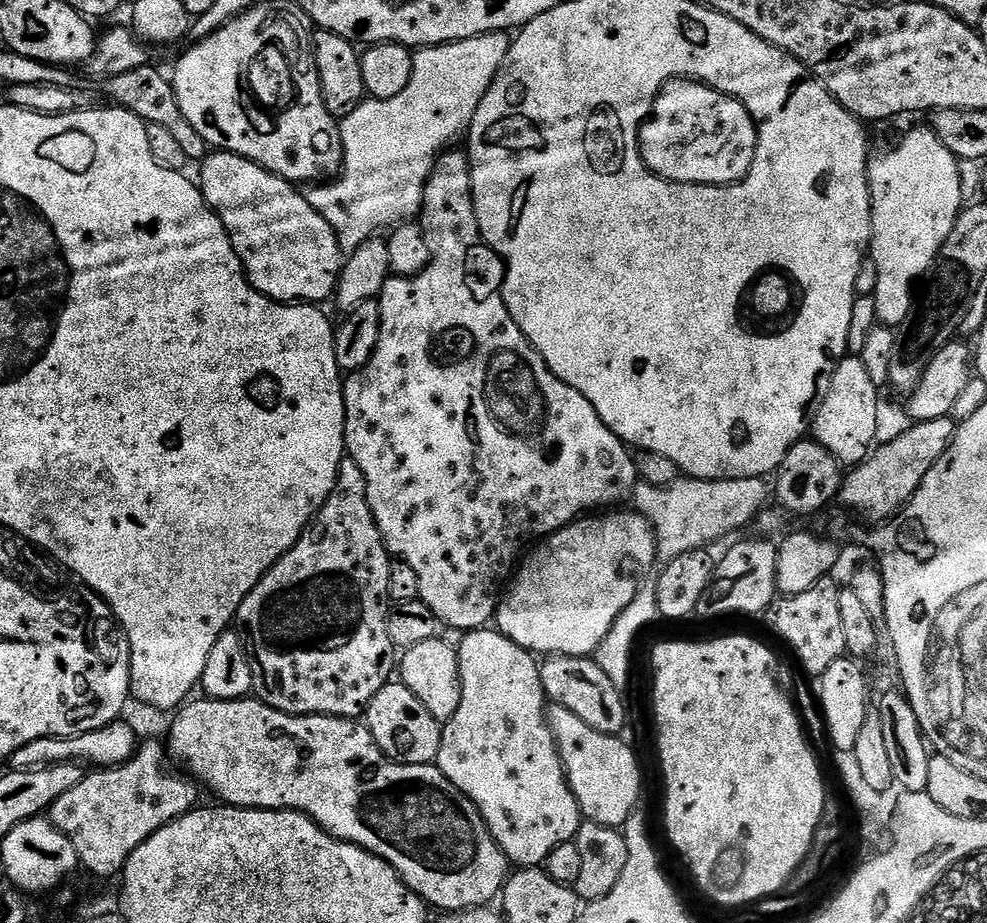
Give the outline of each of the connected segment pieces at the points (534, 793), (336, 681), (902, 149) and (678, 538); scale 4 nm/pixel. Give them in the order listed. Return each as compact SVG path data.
M485 626L479 630L468 630L460 637L460 677L462 678L462 702L458 702L458 714L450 718L440 733L440 749L435 758L435 765L440 773L452 783L482 814L482 818L488 823L488 829L496 845L502 850L504 857L508 859L509 865L521 868L538 868L543 865L544 859L563 844L571 844L575 841L578 830L582 823L580 807L574 798L574 794L568 789L568 777L564 775L564 764L560 761L560 755L556 749L556 743L552 737L552 731L548 725L548 714L546 711L546 697L542 678L540 677L540 664L537 657L528 649L518 646L510 638L506 638L499 630L493 630Z
M346 458L340 464L334 490L330 498L326 498L326 502L320 507L320 513L304 529L296 545L260 579L258 586L254 586L252 593L244 599L242 606L236 612L234 624L244 639L244 649L252 671L252 690L255 699L291 716L363 717L374 694L378 694L378 690L382 690L390 683L398 668L398 649L390 642L390 630L386 630L390 607L390 570L393 563L393 557L388 547L384 545L384 539L370 510L370 502L366 498L366 478L362 478L358 462Z
M931 127L912 128L893 148L871 157L868 162L868 189L872 195L872 243L870 258L878 266L876 287L876 319L883 327L897 329L910 314L914 285L926 275L938 250L950 238L954 222L966 202L960 185L960 160L938 140Z
M681 478L670 486L659 488L643 482L637 483L634 493L635 507L641 516L648 519L652 531L656 534L656 555L661 561L667 562L678 558L687 552L699 552L707 549L708 544L744 528L755 521L760 513L765 511L767 500L770 500L770 484L764 478L750 478L749 480L694 480Z

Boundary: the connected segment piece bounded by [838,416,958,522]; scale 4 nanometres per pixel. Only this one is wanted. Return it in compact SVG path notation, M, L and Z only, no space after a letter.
M951 416L934 418L930 422L913 423L908 432L896 441L877 447L863 464L851 469L852 472L843 477L839 503L845 509L854 510L857 517L865 521L887 521L903 509L912 495L922 486L922 478L930 474L934 462L942 458L948 443L954 438L958 424Z

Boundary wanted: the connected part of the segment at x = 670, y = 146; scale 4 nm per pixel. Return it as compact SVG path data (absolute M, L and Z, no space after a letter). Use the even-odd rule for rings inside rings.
M670 80L660 89L652 115L640 130L640 157L655 176L672 180L675 184L738 184L748 177L748 171L754 166L757 127L746 106L733 96L722 94L699 80Z

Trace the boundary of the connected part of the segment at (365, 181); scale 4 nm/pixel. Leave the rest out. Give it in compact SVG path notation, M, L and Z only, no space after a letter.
M491 32L459 40L453 44L439 44L436 48L422 48L413 55L410 82L402 94L385 100L365 99L346 119L339 121L340 141L344 147L344 168L331 182L321 182L303 189L306 202L318 210L334 230L341 253L358 250L362 242L379 237L389 230L411 221L424 207L424 187L442 153L456 139L467 133L472 115L478 110L486 90L494 82L508 53L510 36L507 32Z

